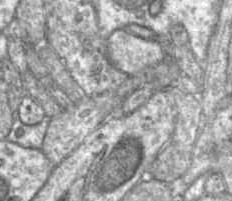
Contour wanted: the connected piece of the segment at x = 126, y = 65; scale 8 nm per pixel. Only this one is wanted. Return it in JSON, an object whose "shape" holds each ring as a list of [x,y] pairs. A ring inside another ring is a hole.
{"shape":[[[117,29],[108,37],[107,55],[111,63],[128,76],[167,57],[157,38],[143,39],[125,29]]]}

